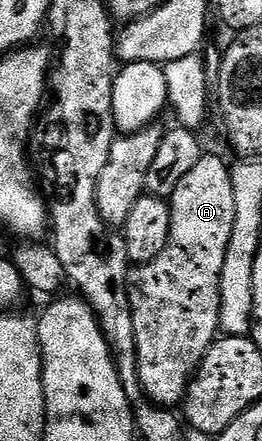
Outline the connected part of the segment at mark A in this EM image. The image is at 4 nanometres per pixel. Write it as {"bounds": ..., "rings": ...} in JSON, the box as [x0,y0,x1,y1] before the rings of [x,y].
{"bounds":[129,154,235,406],"rings":[[[202,154],[197,165],[184,176],[183,182],[179,182],[179,186],[173,192],[173,195],[168,197],[169,209],[171,210],[171,234],[167,238],[167,247],[163,250],[163,254],[159,254],[159,258],[155,258],[146,264],[130,267],[129,301],[135,318],[135,342],[139,354],[139,378],[146,397],[155,404],[177,406],[184,401],[185,391],[189,389],[189,383],[193,380],[194,374],[197,373],[197,368],[203,362],[203,358],[210,346],[213,345],[214,340],[218,339],[221,326],[219,322],[219,306],[221,305],[219,278],[223,274],[223,258],[227,258],[227,242],[231,242],[231,230],[235,227],[235,190],[231,186],[232,177],[233,174],[228,163],[225,165],[217,156]]]}

